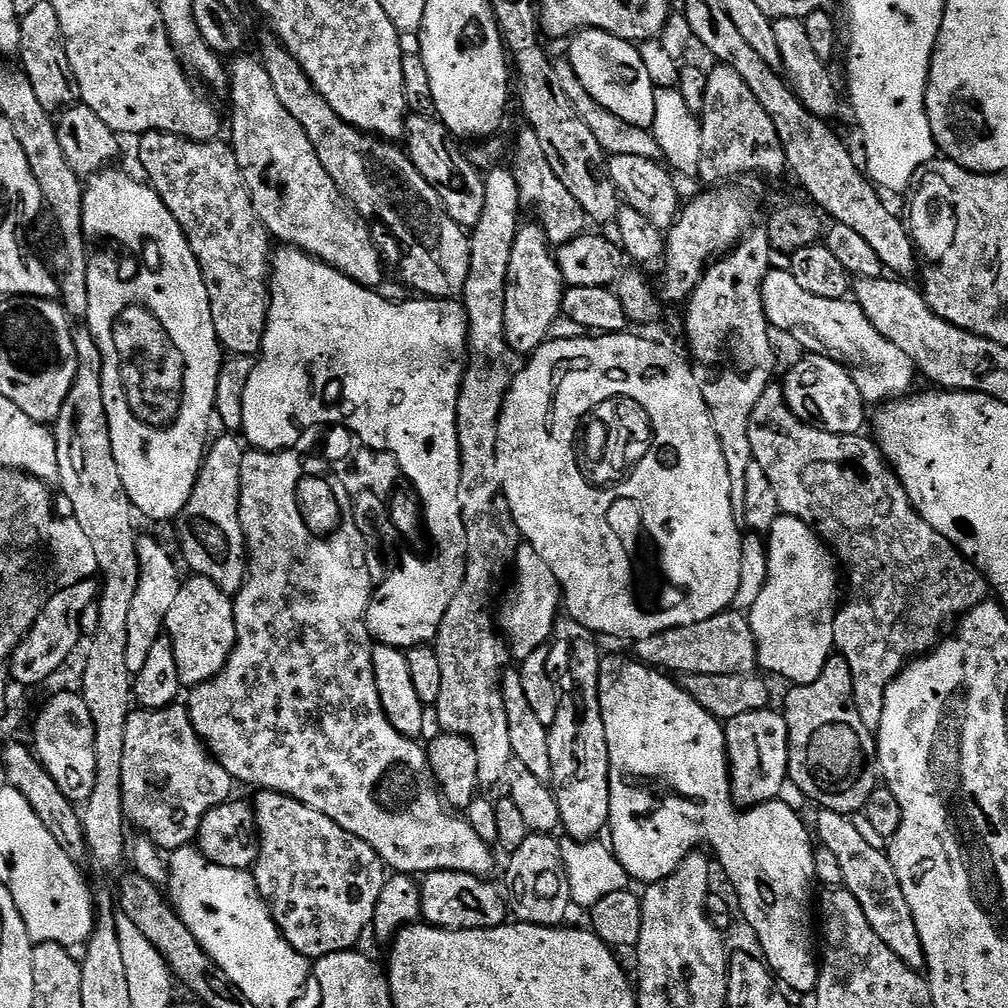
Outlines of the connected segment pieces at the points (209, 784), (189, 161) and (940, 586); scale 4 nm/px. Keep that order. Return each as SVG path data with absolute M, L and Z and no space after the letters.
M177 702L171 708L134 710L128 715L126 726L126 754L124 755L124 815L141 828L143 835L165 853L187 848L200 835L202 818L214 806L224 804L233 795L234 781L226 774L216 757L208 751L205 741L194 730L187 707Z
M169 132L143 133L138 143L140 164L148 175L147 183L160 195L166 210L174 214L190 242L190 250L194 250L194 258L198 258L202 278L210 294L210 314L214 318L214 330L220 339L221 349L234 356L255 357L264 345L264 332L268 329L270 257L274 248L271 248L273 245L264 223L254 210L236 155L227 143L187 140Z
M776 382L768 385L768 389L764 391L762 398L758 398L758 406L754 406L754 414L750 414L750 450L752 451L752 458L758 462L758 466L762 466L762 470L766 470L766 478L770 478L770 486L774 486L774 494L778 494L778 506L781 513L785 516L794 516L809 524L820 535L820 539L824 541L825 545L834 553L835 559L837 561L840 559L848 567L848 601L845 604L843 601L839 605L836 621L834 622L835 651L844 656L850 666L858 714L862 714L862 722L866 722L868 729L875 734L880 731L882 706L886 702L886 690L890 686L890 682L894 682L896 675L913 658L931 652L940 643L945 635L944 627L948 623L951 625L953 622L959 621L961 616L965 616L967 612L974 610L974 606L985 603L990 596L990 585L988 579L983 576L972 561L966 559L946 537L938 534L938 530L934 530L934 526L930 526L930 522L926 522L926 518L912 505L906 490L902 486L902 482L896 476L896 472L888 463L883 452L880 451L879 444L876 443L875 439L868 437L867 440L866 437L867 435L864 434L854 436L834 434L833 432L827 432L823 426L807 424L805 420L800 420L790 410L790 406L784 397L783 387Z

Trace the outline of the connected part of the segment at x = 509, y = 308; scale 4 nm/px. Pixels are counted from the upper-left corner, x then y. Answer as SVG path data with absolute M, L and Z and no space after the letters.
M528 222L521 223L520 228L516 231L514 250L510 254L510 270L506 274L506 340L517 354L531 354L545 344L549 337L551 337L554 322L560 319L564 306L564 289L566 285L562 278L562 274L560 273L560 268L556 265L553 245L548 243L548 235L544 233L544 229L540 227L539 223L531 223L532 224L528 224Z

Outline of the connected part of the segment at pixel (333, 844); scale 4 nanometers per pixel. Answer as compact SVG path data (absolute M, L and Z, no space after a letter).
M260 790L255 793L255 796L256 828L260 831L260 853L254 865L256 888L259 890L261 898L267 902L268 907L272 909L272 916L276 920L276 925L280 927L280 933L284 935L286 942L290 942L290 946L294 946L294 950L298 954L307 956L309 961L312 962L321 960L326 954L347 952L355 949L357 945L359 945L356 943L359 942L360 935L362 935L364 931L367 933L372 927L375 906L378 904L379 895L382 893L382 888L386 881L386 865L383 858L366 842L362 842L362 838L358 838L354 834L342 830L342 826L338 826L338 822L326 818L326 814L322 814L318 810L314 810L310 806L306 806L302 802L290 798L286 794Z

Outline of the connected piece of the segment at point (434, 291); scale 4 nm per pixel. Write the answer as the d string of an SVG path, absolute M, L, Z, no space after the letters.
M275 34L267 35L260 40L258 59L266 74L270 74L270 82L274 82L282 106L298 118L298 126L306 130L306 138L310 138L318 162L322 162L326 174L330 174L349 204L365 220L381 220L400 239L401 246L412 259L404 264L404 280L416 291L413 293L438 300L463 297L470 274L472 241L465 228L446 214L434 186L418 174L414 162L399 143L362 132L340 118L330 102L318 94L302 66L279 38Z

